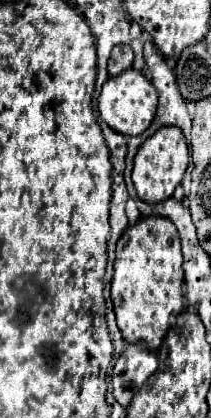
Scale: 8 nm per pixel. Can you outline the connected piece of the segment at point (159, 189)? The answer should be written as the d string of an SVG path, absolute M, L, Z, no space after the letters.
M161 126L161 130L157 130L139 146L133 160L133 184L139 198L145 202L159 202L169 198L185 174L187 162L189 152L183 132L177 130L177 126Z

